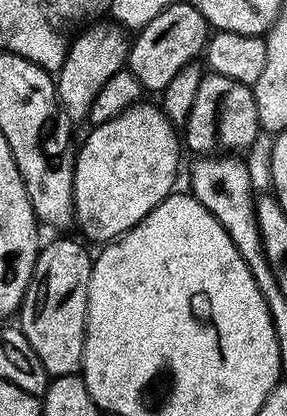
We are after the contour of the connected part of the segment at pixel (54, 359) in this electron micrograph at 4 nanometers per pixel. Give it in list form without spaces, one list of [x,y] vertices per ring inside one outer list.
[[[79,239],[76,240],[52,240],[49,244],[47,241],[41,247],[18,313],[21,334],[26,342],[30,342],[34,354],[38,354],[42,366],[52,378],[79,373],[84,363],[84,335],[88,329],[88,279],[94,256],[83,248],[85,245]]]

